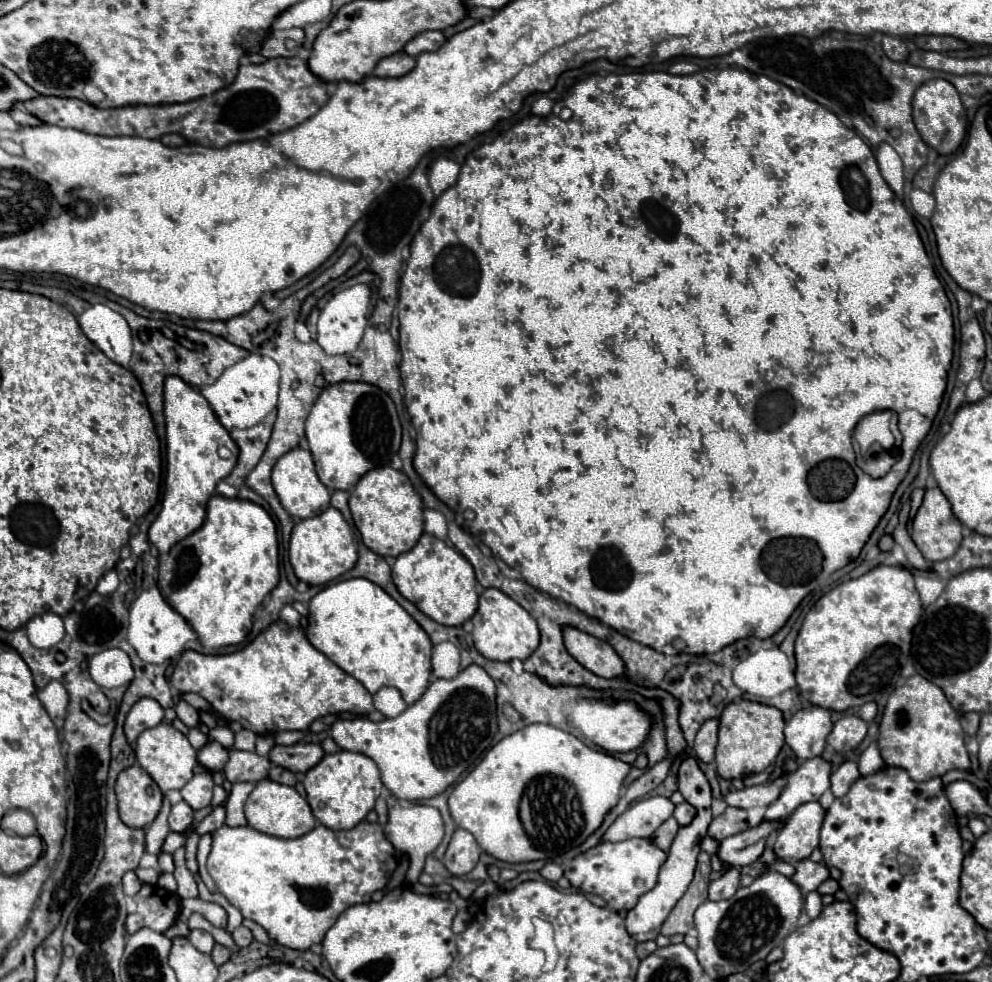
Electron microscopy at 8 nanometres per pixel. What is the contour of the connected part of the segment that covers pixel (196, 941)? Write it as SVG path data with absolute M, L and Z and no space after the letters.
M192 930L190 936L188 936L188 940L194 944L196 950L200 950L200 952L204 952L204 954L210 954L210 952L212 952L212 946L214 946L212 934L202 932L202 930Z

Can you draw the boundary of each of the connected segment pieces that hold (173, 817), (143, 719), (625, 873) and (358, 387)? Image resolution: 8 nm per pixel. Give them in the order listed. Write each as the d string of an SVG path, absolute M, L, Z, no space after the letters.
M184 800L174 804L168 816L170 830L186 830L192 824L192 818L194 818L194 810Z
M140 698L128 712L124 722L124 734L128 742L134 742L142 730L158 726L164 720L164 710L152 698Z
M630 838L624 842L604 842L588 852L576 856L566 868L564 876L570 880L572 888L588 894L598 894L608 902L614 912L632 910L642 894L652 890L658 882L658 872L666 862L666 852L662 852L652 840Z
M338 382L326 386L314 402L310 416L306 420L306 438L322 484L328 490L350 490L358 482L358 478L366 474L366 470L390 464L390 458L400 448L400 420L392 398L378 386L366 382Z

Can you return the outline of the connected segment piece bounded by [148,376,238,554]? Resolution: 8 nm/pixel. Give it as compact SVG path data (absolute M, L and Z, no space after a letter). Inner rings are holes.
M168 376L166 382L164 382L164 416L166 416L166 482L164 482L164 498L162 498L162 510L160 510L158 518L152 522L152 526L148 530L150 542L162 554L166 554L176 542L180 542L182 538L186 538L194 530L198 530L198 526L202 526L202 522L206 518L208 498L216 490L216 484L220 480L224 480L238 462L238 446L232 440L230 432L216 418L216 414L210 408L208 400L200 392L196 392L194 386L186 384L178 376ZM220 446L230 448L232 456L228 459L220 458L218 456Z

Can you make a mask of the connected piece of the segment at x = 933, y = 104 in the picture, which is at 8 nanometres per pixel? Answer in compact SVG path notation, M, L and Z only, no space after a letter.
M934 78L934 80L924 82L916 90L912 106L914 106L914 124L928 146L938 150L940 154L952 154L960 148L960 144L966 136L968 118L966 118L966 110L962 106L960 94L956 92L956 88L948 80Z

